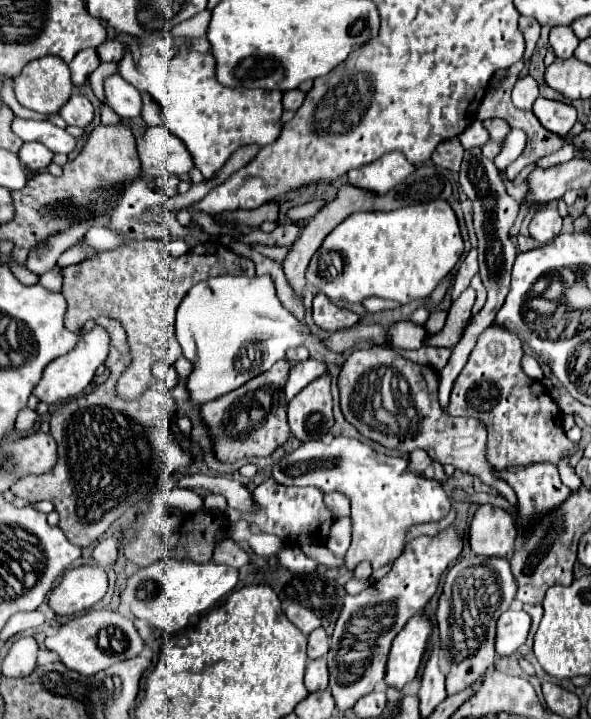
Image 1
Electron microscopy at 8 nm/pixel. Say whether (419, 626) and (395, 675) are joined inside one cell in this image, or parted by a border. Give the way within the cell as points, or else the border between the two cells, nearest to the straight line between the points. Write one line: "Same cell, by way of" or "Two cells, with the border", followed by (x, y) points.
Same cell, by way of (400, 673)

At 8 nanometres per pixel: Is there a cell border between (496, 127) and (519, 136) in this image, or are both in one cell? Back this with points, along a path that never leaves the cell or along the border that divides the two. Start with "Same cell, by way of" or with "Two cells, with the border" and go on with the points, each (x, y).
Two cells, with the border (494, 160), (495, 157), (497, 157), (497, 155), (499, 155), (499, 153), (503, 150), (505, 141), (507, 140), (509, 133), (511, 133), (512, 128)

